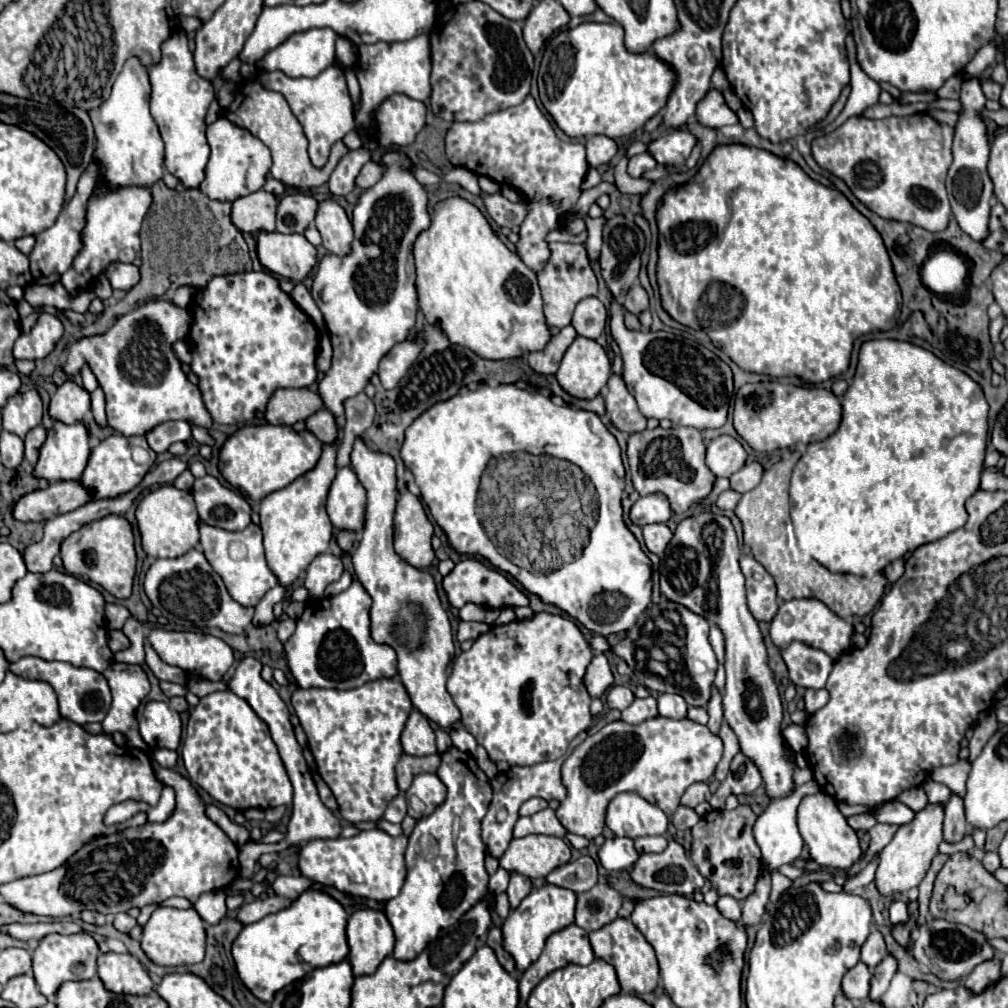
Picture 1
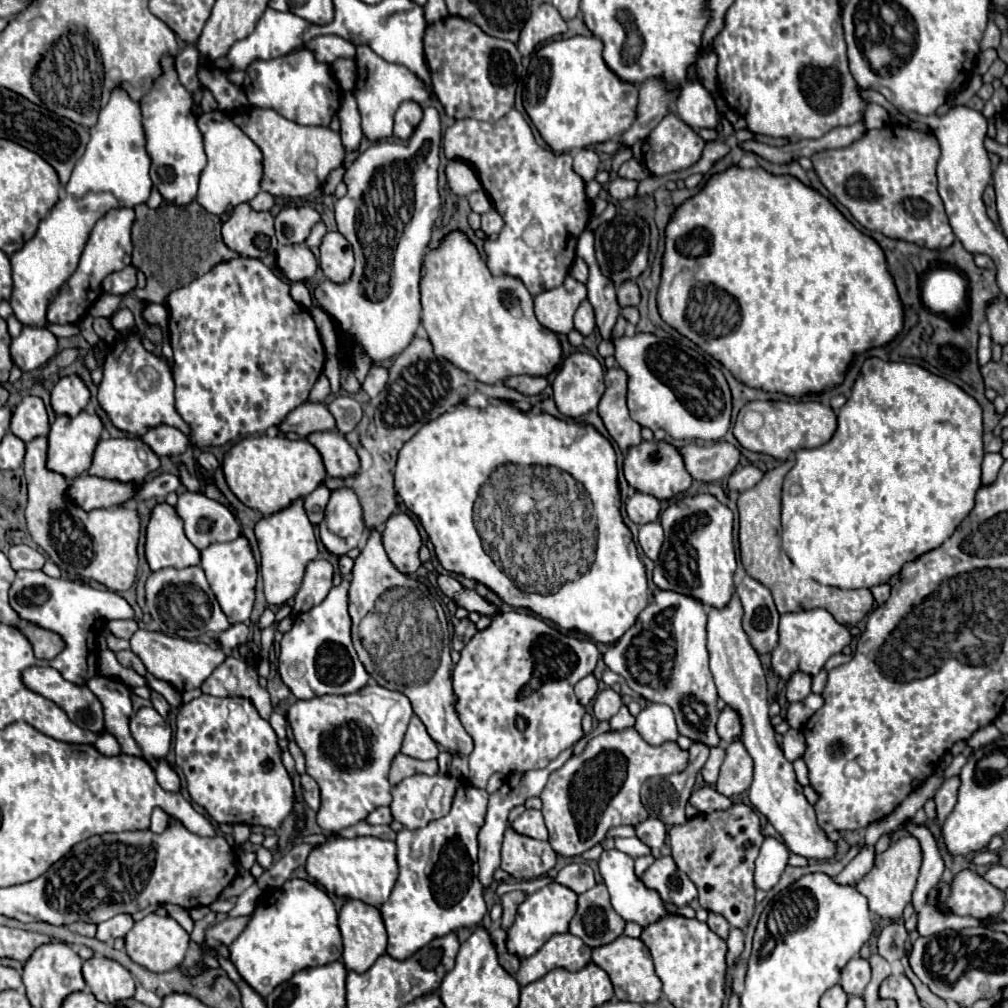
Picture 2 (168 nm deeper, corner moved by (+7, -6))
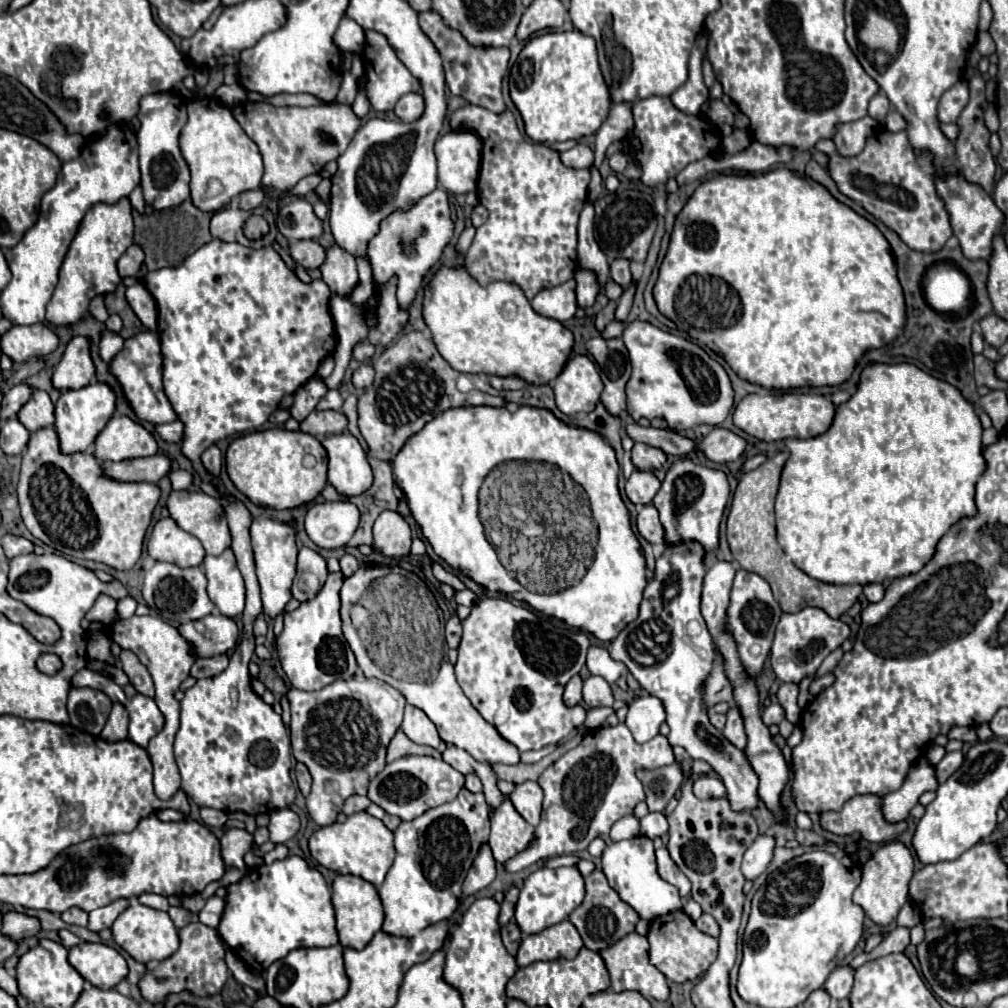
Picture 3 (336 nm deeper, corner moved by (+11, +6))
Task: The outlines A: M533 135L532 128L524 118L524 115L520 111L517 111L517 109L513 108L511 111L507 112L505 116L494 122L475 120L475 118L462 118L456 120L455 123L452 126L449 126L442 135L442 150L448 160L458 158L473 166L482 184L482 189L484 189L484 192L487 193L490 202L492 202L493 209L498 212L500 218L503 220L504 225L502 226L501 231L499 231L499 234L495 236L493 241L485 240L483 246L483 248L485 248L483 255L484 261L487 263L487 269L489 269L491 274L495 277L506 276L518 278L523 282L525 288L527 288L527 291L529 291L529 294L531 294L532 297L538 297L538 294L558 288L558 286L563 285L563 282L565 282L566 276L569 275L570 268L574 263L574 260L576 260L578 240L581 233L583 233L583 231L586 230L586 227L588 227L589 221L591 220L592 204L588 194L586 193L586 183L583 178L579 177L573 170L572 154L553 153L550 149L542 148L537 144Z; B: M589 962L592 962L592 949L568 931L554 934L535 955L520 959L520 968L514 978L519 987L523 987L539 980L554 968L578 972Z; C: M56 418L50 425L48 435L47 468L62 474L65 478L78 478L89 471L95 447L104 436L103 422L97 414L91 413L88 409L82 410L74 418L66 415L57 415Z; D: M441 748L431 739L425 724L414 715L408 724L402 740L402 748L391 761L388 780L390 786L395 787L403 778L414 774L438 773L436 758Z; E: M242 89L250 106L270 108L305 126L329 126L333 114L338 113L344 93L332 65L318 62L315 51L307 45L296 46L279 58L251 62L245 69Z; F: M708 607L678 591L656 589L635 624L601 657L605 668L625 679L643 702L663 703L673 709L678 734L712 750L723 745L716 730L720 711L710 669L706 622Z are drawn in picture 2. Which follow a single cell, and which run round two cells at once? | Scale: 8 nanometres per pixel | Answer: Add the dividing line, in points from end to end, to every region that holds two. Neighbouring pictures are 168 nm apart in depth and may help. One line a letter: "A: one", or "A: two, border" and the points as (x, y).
A: one
B: one
C: one
D: two, border (400, 752), (423, 760), (435, 759)
E: one
F: one

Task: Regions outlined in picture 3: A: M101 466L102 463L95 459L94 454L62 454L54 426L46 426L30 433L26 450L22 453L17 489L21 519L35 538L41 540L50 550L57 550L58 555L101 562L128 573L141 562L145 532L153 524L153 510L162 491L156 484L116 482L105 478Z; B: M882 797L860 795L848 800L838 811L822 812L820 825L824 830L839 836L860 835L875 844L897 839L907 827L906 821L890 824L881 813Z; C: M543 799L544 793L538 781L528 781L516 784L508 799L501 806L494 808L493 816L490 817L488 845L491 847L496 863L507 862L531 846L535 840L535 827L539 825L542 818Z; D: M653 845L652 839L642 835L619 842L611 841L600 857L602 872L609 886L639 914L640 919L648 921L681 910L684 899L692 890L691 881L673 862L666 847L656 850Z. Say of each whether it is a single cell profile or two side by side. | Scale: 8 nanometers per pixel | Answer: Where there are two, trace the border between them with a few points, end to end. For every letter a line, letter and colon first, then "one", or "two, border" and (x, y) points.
A: one
B: one
C: two, border (508, 799), (514, 809), (534, 827)
D: two, border (654, 849), (656, 872), (668, 881), (683, 899)

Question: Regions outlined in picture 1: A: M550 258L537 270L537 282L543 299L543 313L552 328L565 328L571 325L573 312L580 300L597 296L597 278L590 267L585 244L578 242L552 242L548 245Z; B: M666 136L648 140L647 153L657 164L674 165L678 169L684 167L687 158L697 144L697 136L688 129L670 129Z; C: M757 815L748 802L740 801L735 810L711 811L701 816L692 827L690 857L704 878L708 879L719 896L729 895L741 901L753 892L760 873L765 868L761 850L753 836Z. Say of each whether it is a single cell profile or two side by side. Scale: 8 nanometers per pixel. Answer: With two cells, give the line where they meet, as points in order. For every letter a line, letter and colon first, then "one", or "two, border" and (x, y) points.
A: one
B: one
C: one

